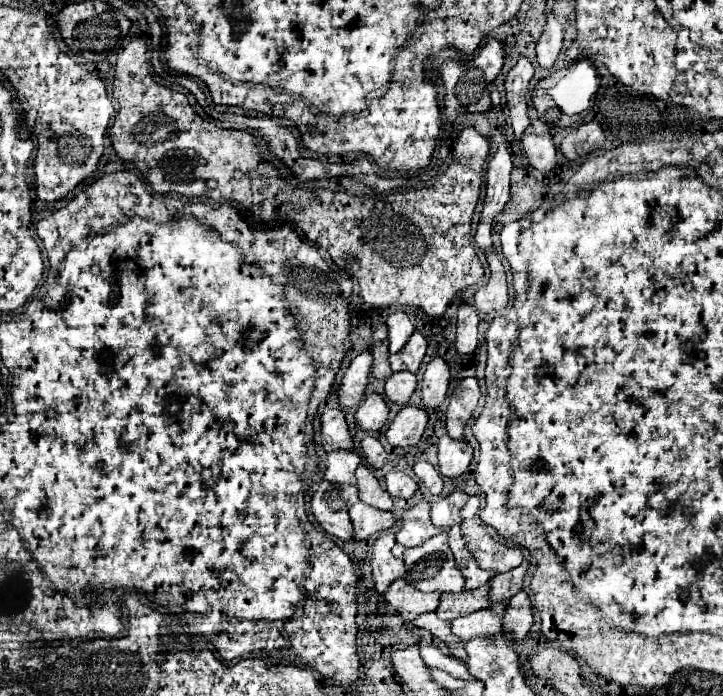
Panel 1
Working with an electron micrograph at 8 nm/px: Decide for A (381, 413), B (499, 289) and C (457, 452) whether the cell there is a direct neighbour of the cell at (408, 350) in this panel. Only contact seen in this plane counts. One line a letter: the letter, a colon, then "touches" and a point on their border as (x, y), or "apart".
A: apart
B: apart
C: apart

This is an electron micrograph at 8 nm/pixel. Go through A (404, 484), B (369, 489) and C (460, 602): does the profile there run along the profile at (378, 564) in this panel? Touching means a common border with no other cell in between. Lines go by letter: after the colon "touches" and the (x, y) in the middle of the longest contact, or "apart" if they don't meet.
A: apart
B: apart
C: apart

